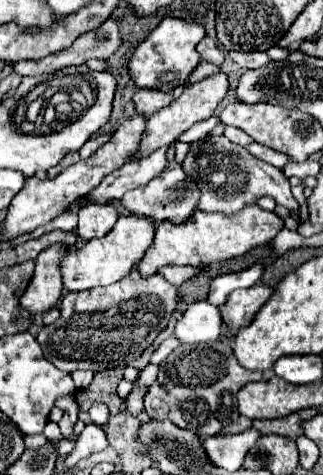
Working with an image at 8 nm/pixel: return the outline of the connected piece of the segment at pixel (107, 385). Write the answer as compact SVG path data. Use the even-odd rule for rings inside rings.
M113 368L113 370L105 370L105 372L97 372L93 382L87 386L87 390L79 390L75 394L77 402L79 402L79 412L89 412L89 408L95 402L103 402L109 408L111 416L117 416L121 412L121 404L123 400L117 394L117 384L123 380L123 370L121 368Z

